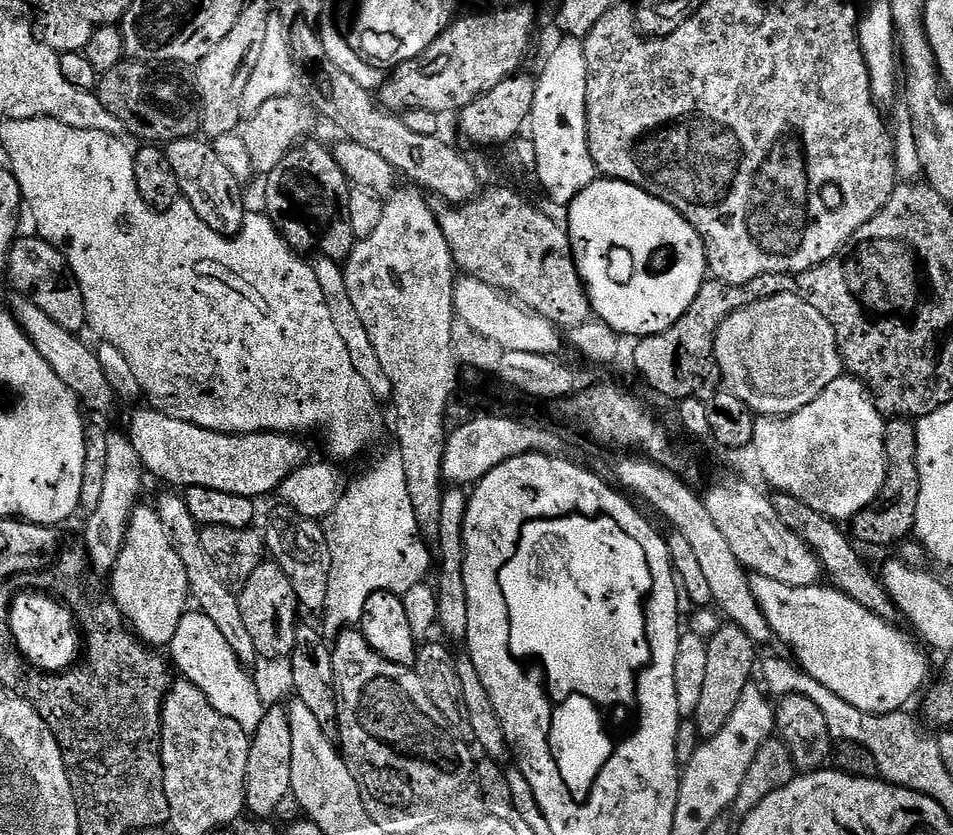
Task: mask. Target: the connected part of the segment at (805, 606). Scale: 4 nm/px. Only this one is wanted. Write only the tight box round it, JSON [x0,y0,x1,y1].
[752,575,928,714]

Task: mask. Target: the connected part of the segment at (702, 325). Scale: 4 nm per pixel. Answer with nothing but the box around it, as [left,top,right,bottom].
[672,278,763,401]

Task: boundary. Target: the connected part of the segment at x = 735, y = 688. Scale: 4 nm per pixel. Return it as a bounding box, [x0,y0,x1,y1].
[694,626,758,737]

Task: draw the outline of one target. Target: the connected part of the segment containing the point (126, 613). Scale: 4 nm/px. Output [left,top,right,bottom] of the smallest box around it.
[110,503,190,646]

